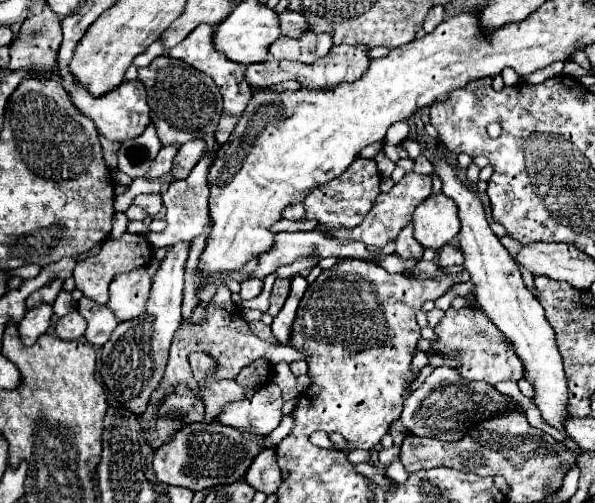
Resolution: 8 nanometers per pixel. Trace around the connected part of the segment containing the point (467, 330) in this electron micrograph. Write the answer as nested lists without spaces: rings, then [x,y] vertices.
[[[447,309],[439,325],[435,327],[435,333],[439,339],[433,343],[435,351],[449,359],[463,361],[463,367],[459,367],[459,373],[467,381],[485,381],[489,385],[497,385],[501,381],[519,381],[521,379],[521,361],[517,361],[517,355],[505,345],[505,337],[501,337],[501,331],[485,317],[481,309]]]

